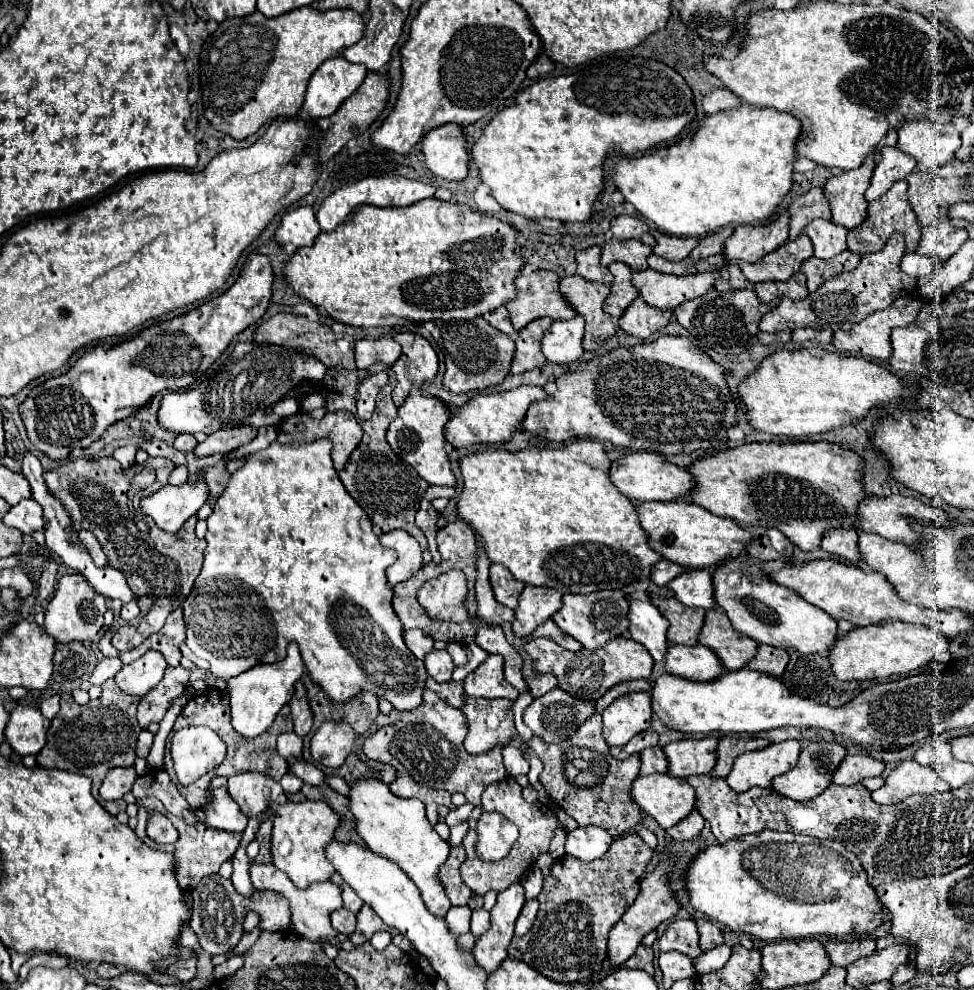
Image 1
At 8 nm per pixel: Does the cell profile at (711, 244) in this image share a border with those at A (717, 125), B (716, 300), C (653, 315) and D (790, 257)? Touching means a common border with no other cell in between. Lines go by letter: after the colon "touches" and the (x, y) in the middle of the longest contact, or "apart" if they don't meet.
A: touches (716, 231)
B: apart
C: apart
D: apart

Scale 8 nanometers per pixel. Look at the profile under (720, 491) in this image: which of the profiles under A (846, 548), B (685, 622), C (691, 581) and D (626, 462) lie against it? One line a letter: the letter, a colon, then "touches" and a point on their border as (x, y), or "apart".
A: touches (833, 528)
B: apart
C: apart
D: touches (692, 480)

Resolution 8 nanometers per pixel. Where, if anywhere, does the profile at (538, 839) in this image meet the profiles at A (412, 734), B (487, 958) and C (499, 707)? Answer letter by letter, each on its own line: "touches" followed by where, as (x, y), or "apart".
A: touches (486, 789)
B: touches (508, 886)
C: apart

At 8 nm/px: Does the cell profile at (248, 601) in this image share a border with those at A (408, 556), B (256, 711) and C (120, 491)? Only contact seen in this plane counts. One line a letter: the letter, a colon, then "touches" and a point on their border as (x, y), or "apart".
A: touches (392, 563)
B: touches (278, 661)
C: touches (193, 582)

